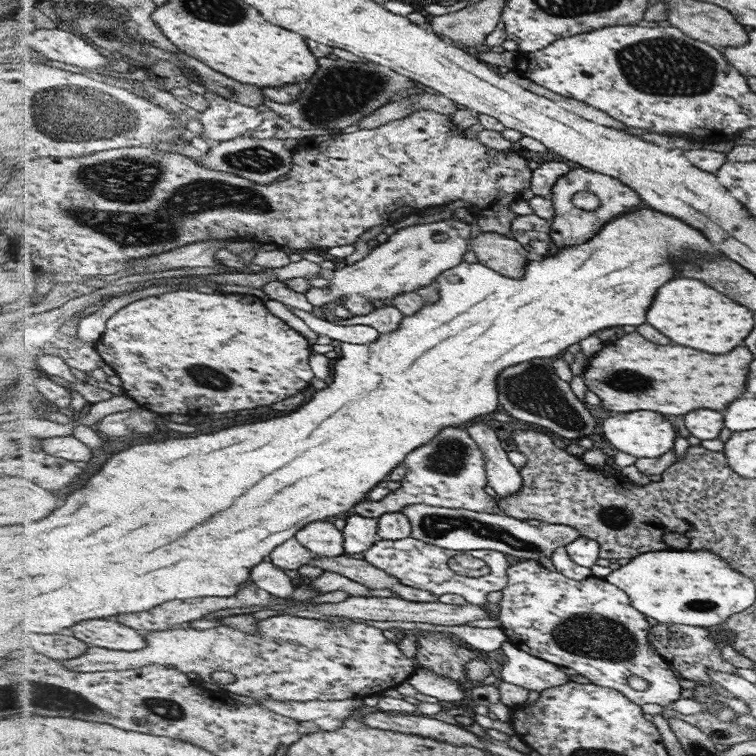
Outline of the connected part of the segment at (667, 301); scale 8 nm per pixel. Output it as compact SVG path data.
M676 278L664 286L660 294L656 294L656 306L652 306L652 314L648 314L648 324L656 326L656 330L664 330L664 334L680 346L690 346L708 354L728 354L730 350L742 346L754 326L754 320L748 308L732 302L704 282Z

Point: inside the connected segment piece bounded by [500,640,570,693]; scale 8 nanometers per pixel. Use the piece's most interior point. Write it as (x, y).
(522, 669)

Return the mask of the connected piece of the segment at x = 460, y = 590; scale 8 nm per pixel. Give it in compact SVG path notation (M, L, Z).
M412 537L400 540L380 539L376 544L364 551L362 556L372 566L386 571L386 574L392 574L404 586L428 590L428 592L432 592L436 596L458 594L458 596L463 596L468 603L485 607L487 604L486 596L490 592L502 591L507 588L507 584L510 581L507 570L511 564L508 562L506 554L497 550L469 550L468 553L475 561L485 562L489 568L489 573L480 577L467 577L465 574L456 574L450 569L448 561L452 556L458 554L458 551L434 546L430 542L420 541L420 539Z

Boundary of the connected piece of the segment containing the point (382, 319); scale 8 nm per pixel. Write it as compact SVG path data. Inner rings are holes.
M386 305L382 308L375 308L371 314L342 319L336 324L339 326L370 326L376 329L379 334L390 334L390 332L398 330L404 318L403 313L396 307Z

